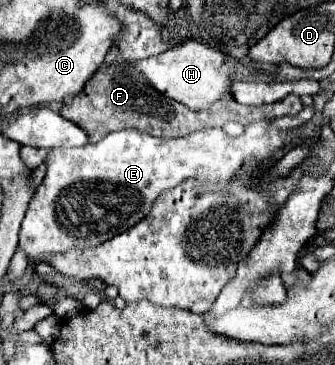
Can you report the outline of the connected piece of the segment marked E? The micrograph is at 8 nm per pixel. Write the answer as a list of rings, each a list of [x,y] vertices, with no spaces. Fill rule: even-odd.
[[[263,118],[263,120],[251,122],[249,126],[245,126],[245,132],[243,132],[241,136],[237,136],[237,138],[233,138],[233,136],[225,134],[221,128],[197,130],[197,132],[193,132],[193,134],[185,136],[185,138],[173,138],[173,140],[155,138],[155,136],[149,136],[149,134],[145,134],[145,132],[125,128],[125,130],[119,130],[119,132],[111,132],[111,134],[107,134],[107,136],[105,136],[103,140],[99,140],[97,144],[87,144],[87,146],[81,146],[81,148],[55,148],[55,150],[51,150],[51,152],[49,152],[49,156],[47,156],[47,160],[45,160],[47,176],[45,176],[43,184],[37,188],[35,196],[31,198],[29,208],[27,208],[27,214],[25,214],[25,218],[23,218],[21,232],[19,232],[19,248],[21,248],[21,250],[25,250],[29,258],[41,258],[41,256],[47,256],[47,254],[59,254],[59,252],[65,252],[65,250],[71,250],[71,248],[81,248],[81,244],[85,244],[85,246],[97,246],[97,244],[101,244],[101,242],[111,240],[115,234],[125,232],[125,228],[131,228],[133,224],[141,222],[141,220],[149,214],[149,210],[151,210],[153,202],[159,198],[159,194],[163,194],[165,190],[175,188],[179,182],[185,182],[187,178],[195,178],[195,180],[199,180],[199,182],[203,182],[203,184],[213,184],[213,186],[225,184],[225,182],[229,182],[229,180],[233,180],[233,178],[239,178],[239,174],[243,174],[243,172],[245,172],[245,174],[251,174],[255,168],[259,168],[259,164],[263,164],[263,162],[267,162],[267,160],[277,158],[277,156],[279,156],[285,148],[289,148],[289,146],[295,146],[295,144],[299,144],[299,142],[303,142],[303,140],[313,138],[313,132],[315,132],[315,124],[313,124],[313,122],[303,124],[303,126],[299,126],[299,128],[293,128],[293,130],[281,130],[281,128],[275,128],[275,126],[271,126],[271,122],[273,122],[271,118]]]

